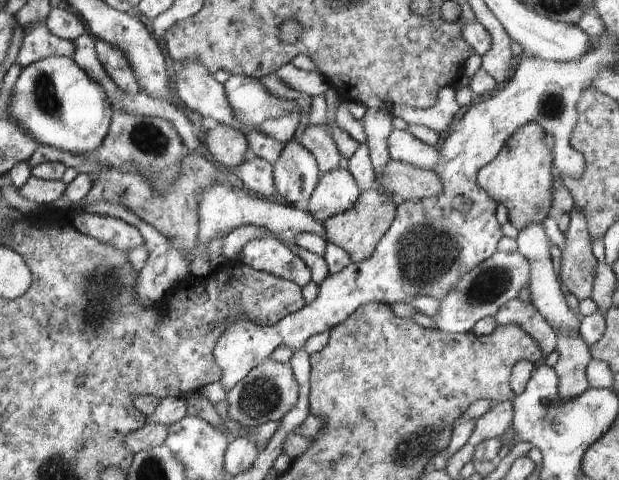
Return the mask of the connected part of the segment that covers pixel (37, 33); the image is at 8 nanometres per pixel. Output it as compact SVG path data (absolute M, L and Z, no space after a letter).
M40 21L30 30L23 30L21 46L17 53L17 64L25 68L48 56L72 58L74 50L73 41L55 36L46 27L45 21Z

